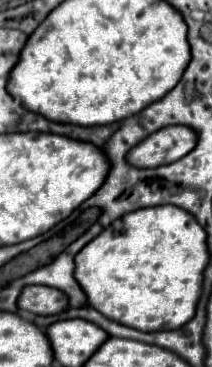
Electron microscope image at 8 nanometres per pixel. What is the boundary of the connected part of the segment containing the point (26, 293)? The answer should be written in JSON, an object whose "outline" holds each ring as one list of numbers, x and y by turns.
{"outline":[[27,286,19,296,19,310,37,314,37,316,51,316,59,314,67,308,69,298,65,292,49,286]]}

